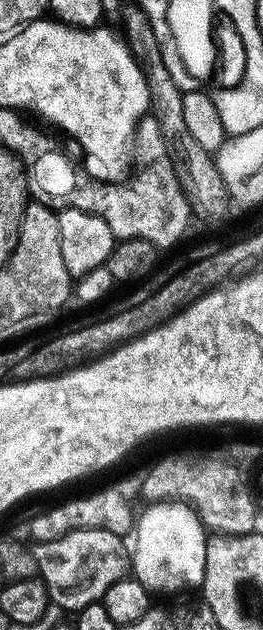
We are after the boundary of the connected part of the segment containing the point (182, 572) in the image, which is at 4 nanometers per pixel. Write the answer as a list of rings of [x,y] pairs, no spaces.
[[[174,498],[151,503],[137,517],[133,536],[132,576],[151,593],[197,589],[201,585],[206,569],[208,532],[202,517],[190,504]]]

